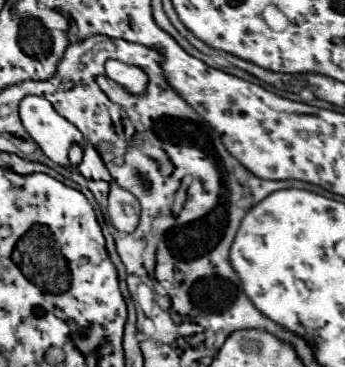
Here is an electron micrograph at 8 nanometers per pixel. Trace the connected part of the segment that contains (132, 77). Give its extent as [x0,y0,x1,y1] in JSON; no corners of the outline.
[106,59,148,97]

